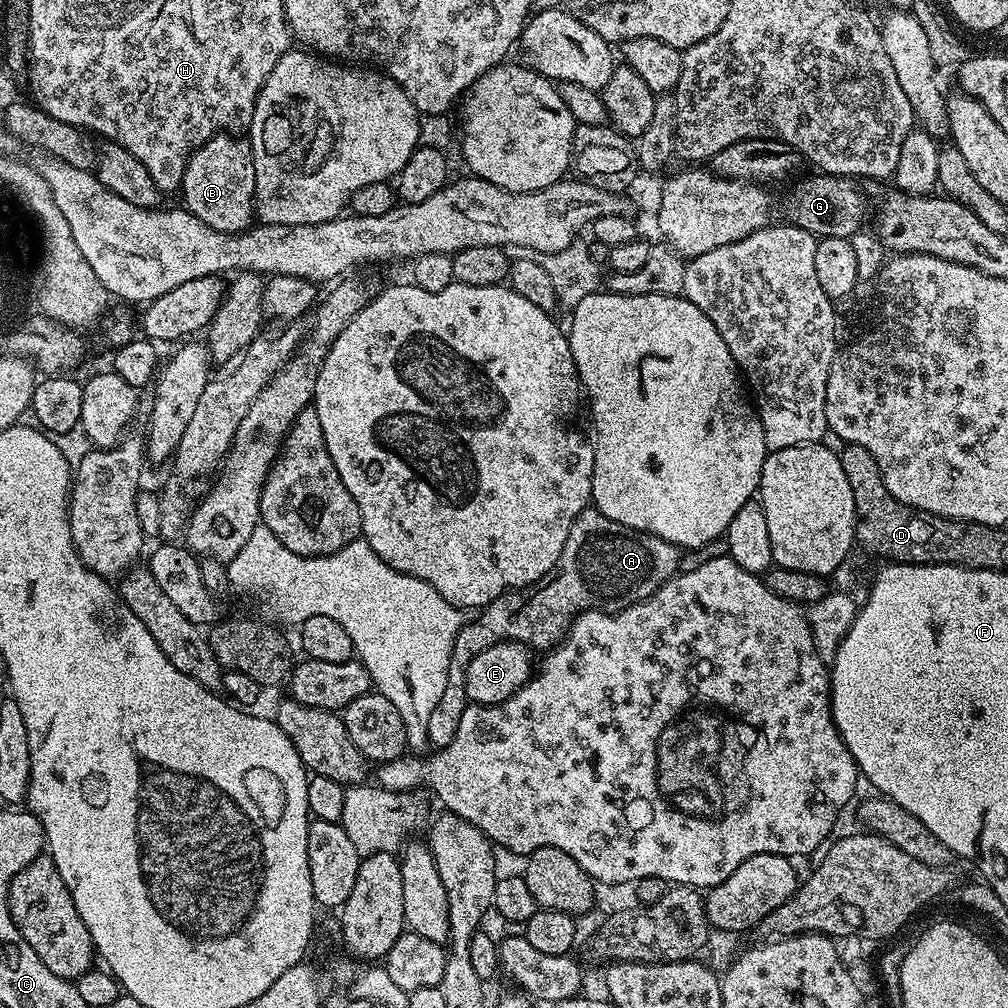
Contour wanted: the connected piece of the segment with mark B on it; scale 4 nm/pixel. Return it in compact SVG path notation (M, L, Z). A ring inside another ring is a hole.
M220 134L197 148L184 167L183 207L219 232L242 232L254 220L256 172L247 151L232 152L233 137Z

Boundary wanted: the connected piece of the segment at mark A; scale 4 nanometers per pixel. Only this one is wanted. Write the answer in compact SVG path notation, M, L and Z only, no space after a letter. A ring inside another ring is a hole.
M589 506L574 518L574 526L570 526L570 534L566 534L566 546L562 546L562 554L558 554L558 562L554 562L554 570L550 570L538 582L525 588L513 588L510 592L503 592L494 602L479 609L476 616L469 619L458 630L454 638L454 646L450 654L450 666L446 674L446 690L442 690L442 698L438 698L438 706L430 714L430 722L426 722L426 740L433 744L433 749L439 750L450 746L454 742L454 734L458 734L458 726L464 717L465 700L464 683L466 670L482 650L500 644L503 640L513 640L519 644L526 644L533 649L544 648L551 650L568 635L569 627L573 620L582 612L621 612L631 604L648 600L660 589L667 580L681 571L681 549L675 544L666 542L649 532L639 532L630 526L622 526L606 514L602 514Z

